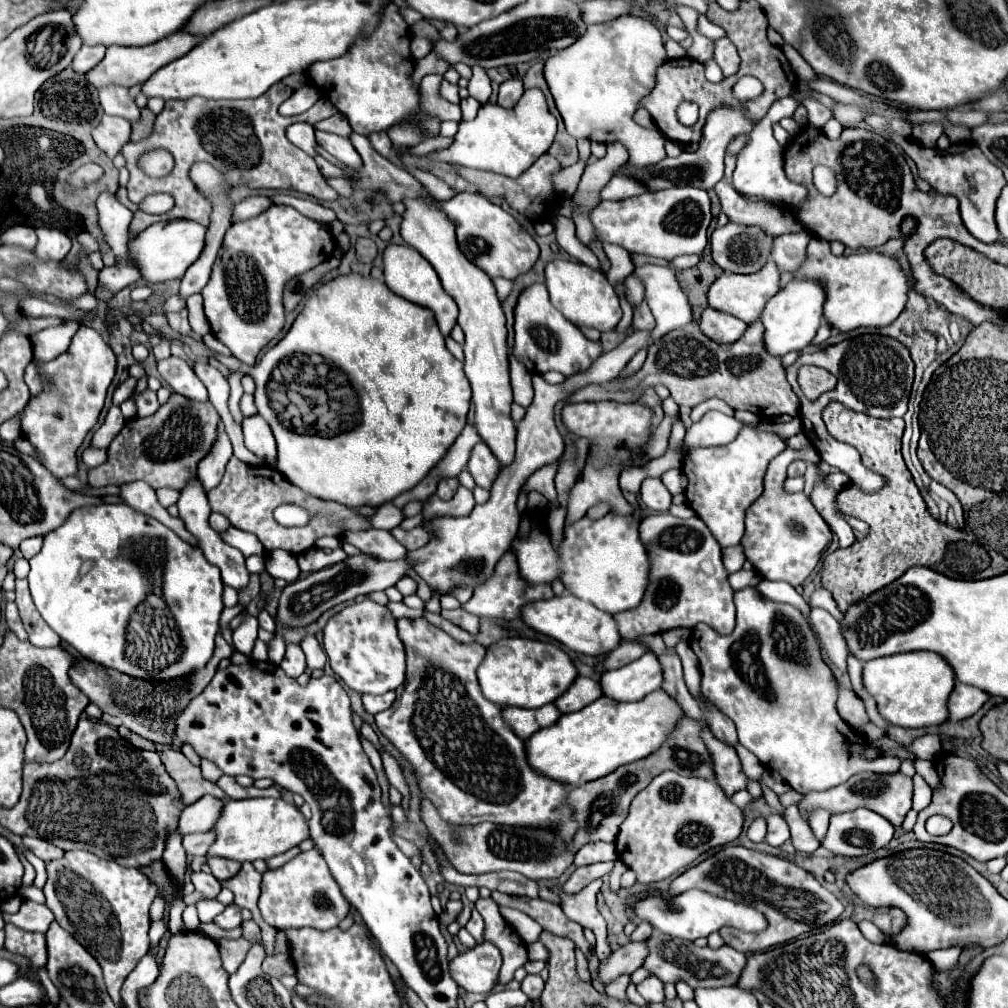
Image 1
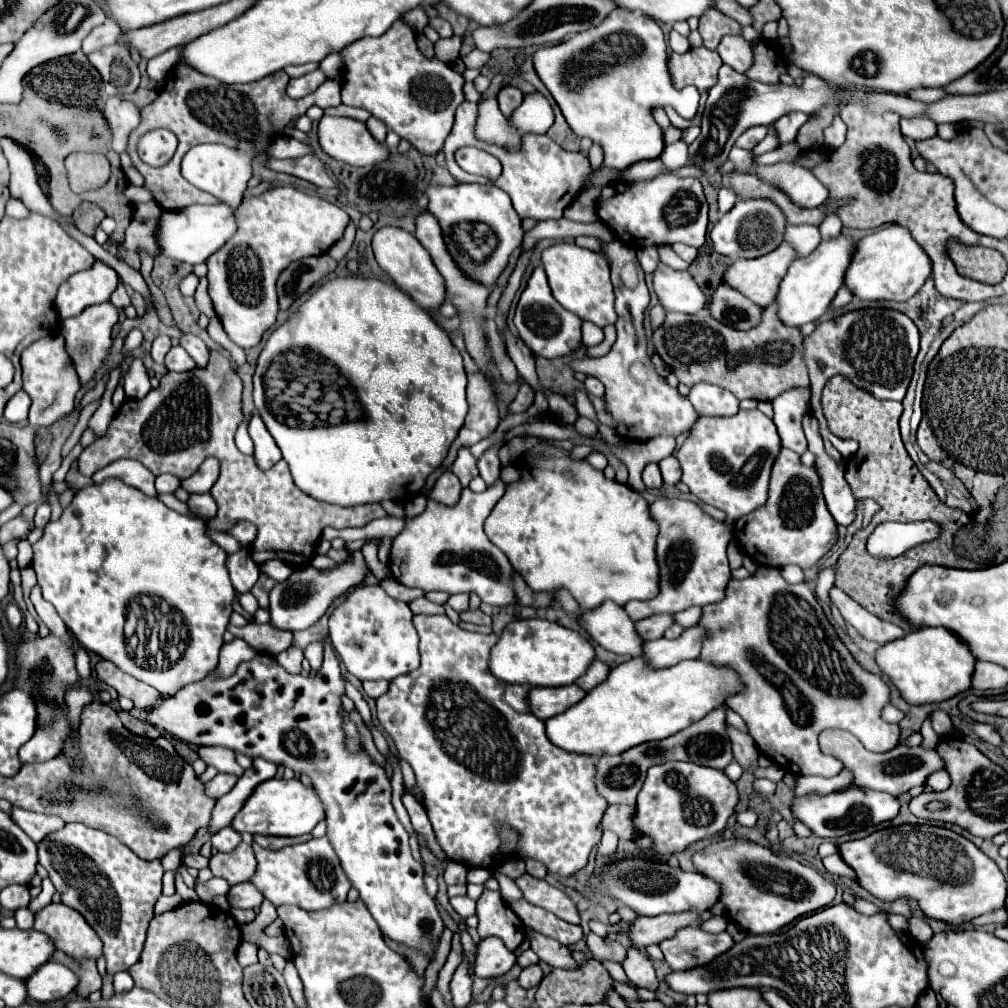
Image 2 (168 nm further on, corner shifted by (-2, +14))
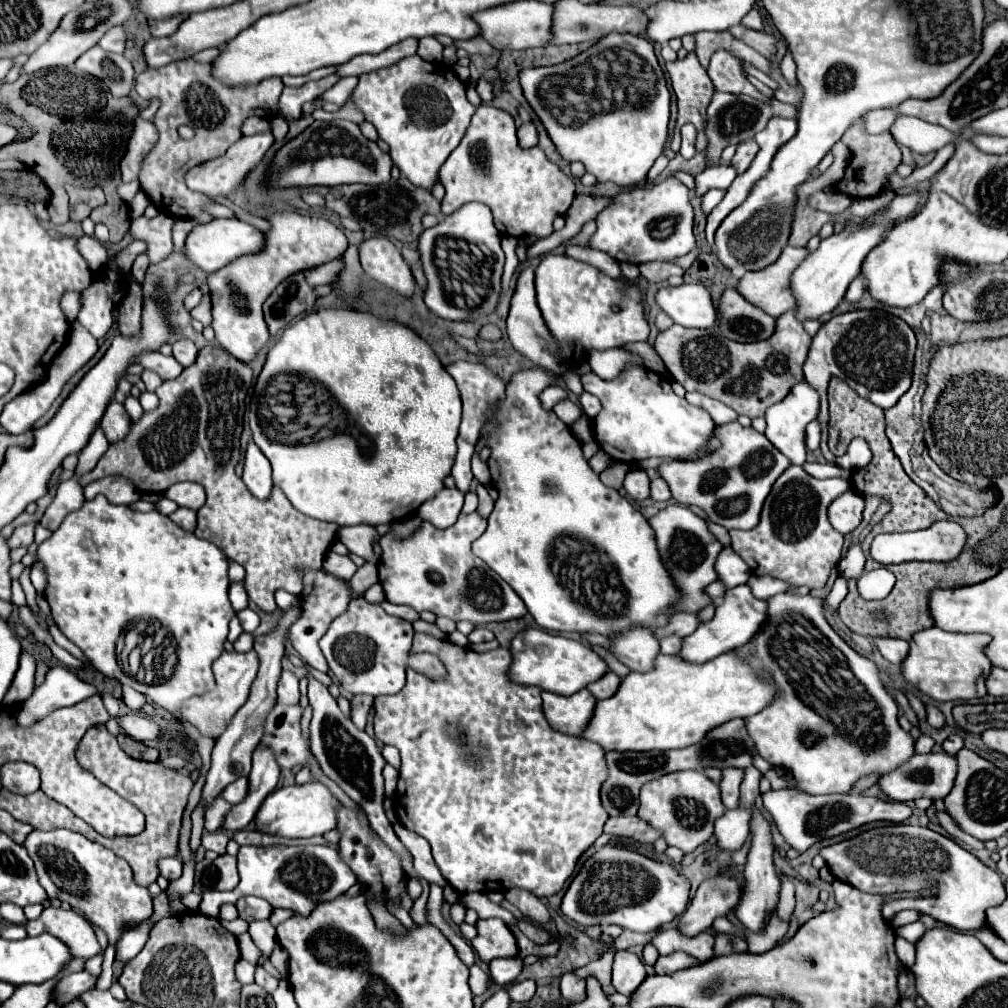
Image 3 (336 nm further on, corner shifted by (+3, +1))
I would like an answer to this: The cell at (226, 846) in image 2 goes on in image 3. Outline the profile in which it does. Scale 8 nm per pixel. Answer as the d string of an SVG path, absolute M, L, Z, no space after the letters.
M224 830L218 832L204 832L202 834L202 846L206 850L212 850L216 854L226 854L226 844L228 844L228 834Z

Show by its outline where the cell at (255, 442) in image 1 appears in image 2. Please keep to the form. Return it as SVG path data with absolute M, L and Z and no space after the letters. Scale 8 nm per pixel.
M253 411L253 415L251 415L249 435L251 435L253 443L255 443L255 459L257 459L257 465L261 469L273 467L281 459L281 453L279 453L279 447L275 445L273 437L267 433L267 427L263 425L263 419L259 417L257 411Z

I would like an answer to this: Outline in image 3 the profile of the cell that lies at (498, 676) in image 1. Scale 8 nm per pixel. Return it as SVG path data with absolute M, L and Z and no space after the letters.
M528 628L512 640L512 666L510 666L510 678L518 684L526 686L540 686L542 690L570 696L588 684L602 678L602 674L608 672L608 664L600 654L596 654L590 646L570 640L558 634L548 634L540 628Z

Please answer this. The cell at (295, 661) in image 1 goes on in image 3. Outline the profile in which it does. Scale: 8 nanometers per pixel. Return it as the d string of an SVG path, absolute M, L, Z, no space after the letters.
M284 670L280 676L280 682L278 682L278 702L292 706L292 704L298 704L298 698L300 698L298 678L292 672Z

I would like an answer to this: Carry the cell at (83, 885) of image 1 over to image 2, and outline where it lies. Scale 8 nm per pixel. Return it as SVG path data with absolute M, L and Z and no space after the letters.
M69 823L63 829L49 833L43 843L39 843L39 863L47 869L55 889L61 893L61 901L67 907L79 911L103 941L107 973L115 975L119 971L127 971L143 951L147 927L153 919L153 905L161 895L161 861L143 861L127 845L107 835L105 831L91 829L81 823Z

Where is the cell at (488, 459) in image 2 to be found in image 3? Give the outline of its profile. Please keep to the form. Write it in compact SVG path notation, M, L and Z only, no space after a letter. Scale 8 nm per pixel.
M480 484L478 486L478 498L480 498L480 504L478 504L478 514L482 516L482 518L488 518L490 516L490 512L492 512L492 508L494 508L494 502L492 502L492 498L488 496L488 492L486 492L486 488Z

